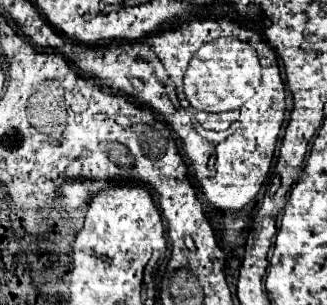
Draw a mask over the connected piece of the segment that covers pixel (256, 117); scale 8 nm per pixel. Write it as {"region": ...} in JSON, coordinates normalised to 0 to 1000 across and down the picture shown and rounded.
{"region":[[[807,128],[783,134],[783,167],[801,213],[801,272],[783,311],[746,351],[636,370],[563,344],[563,364],[538,364],[544,384],[532,430],[563,469],[569,521],[587,541],[593,580],[612,600],[630,652],[685,692],[734,692],[783,646],[832,541],[844,462],[875,370],[875,292],[856,252],[850,187]]]}

